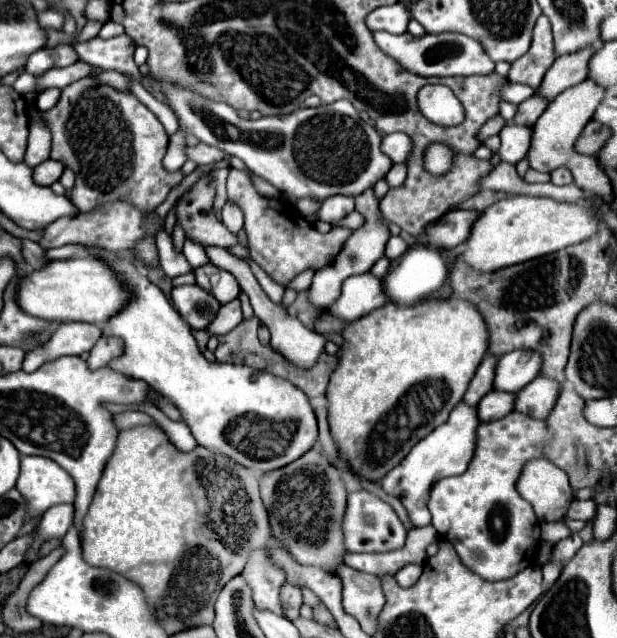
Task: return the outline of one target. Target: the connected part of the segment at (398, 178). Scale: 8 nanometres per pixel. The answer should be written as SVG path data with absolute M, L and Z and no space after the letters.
M394 164L394 166L390 168L390 172L386 174L386 180L388 180L390 188L402 184L404 178L406 178L406 166L404 166L404 164Z

